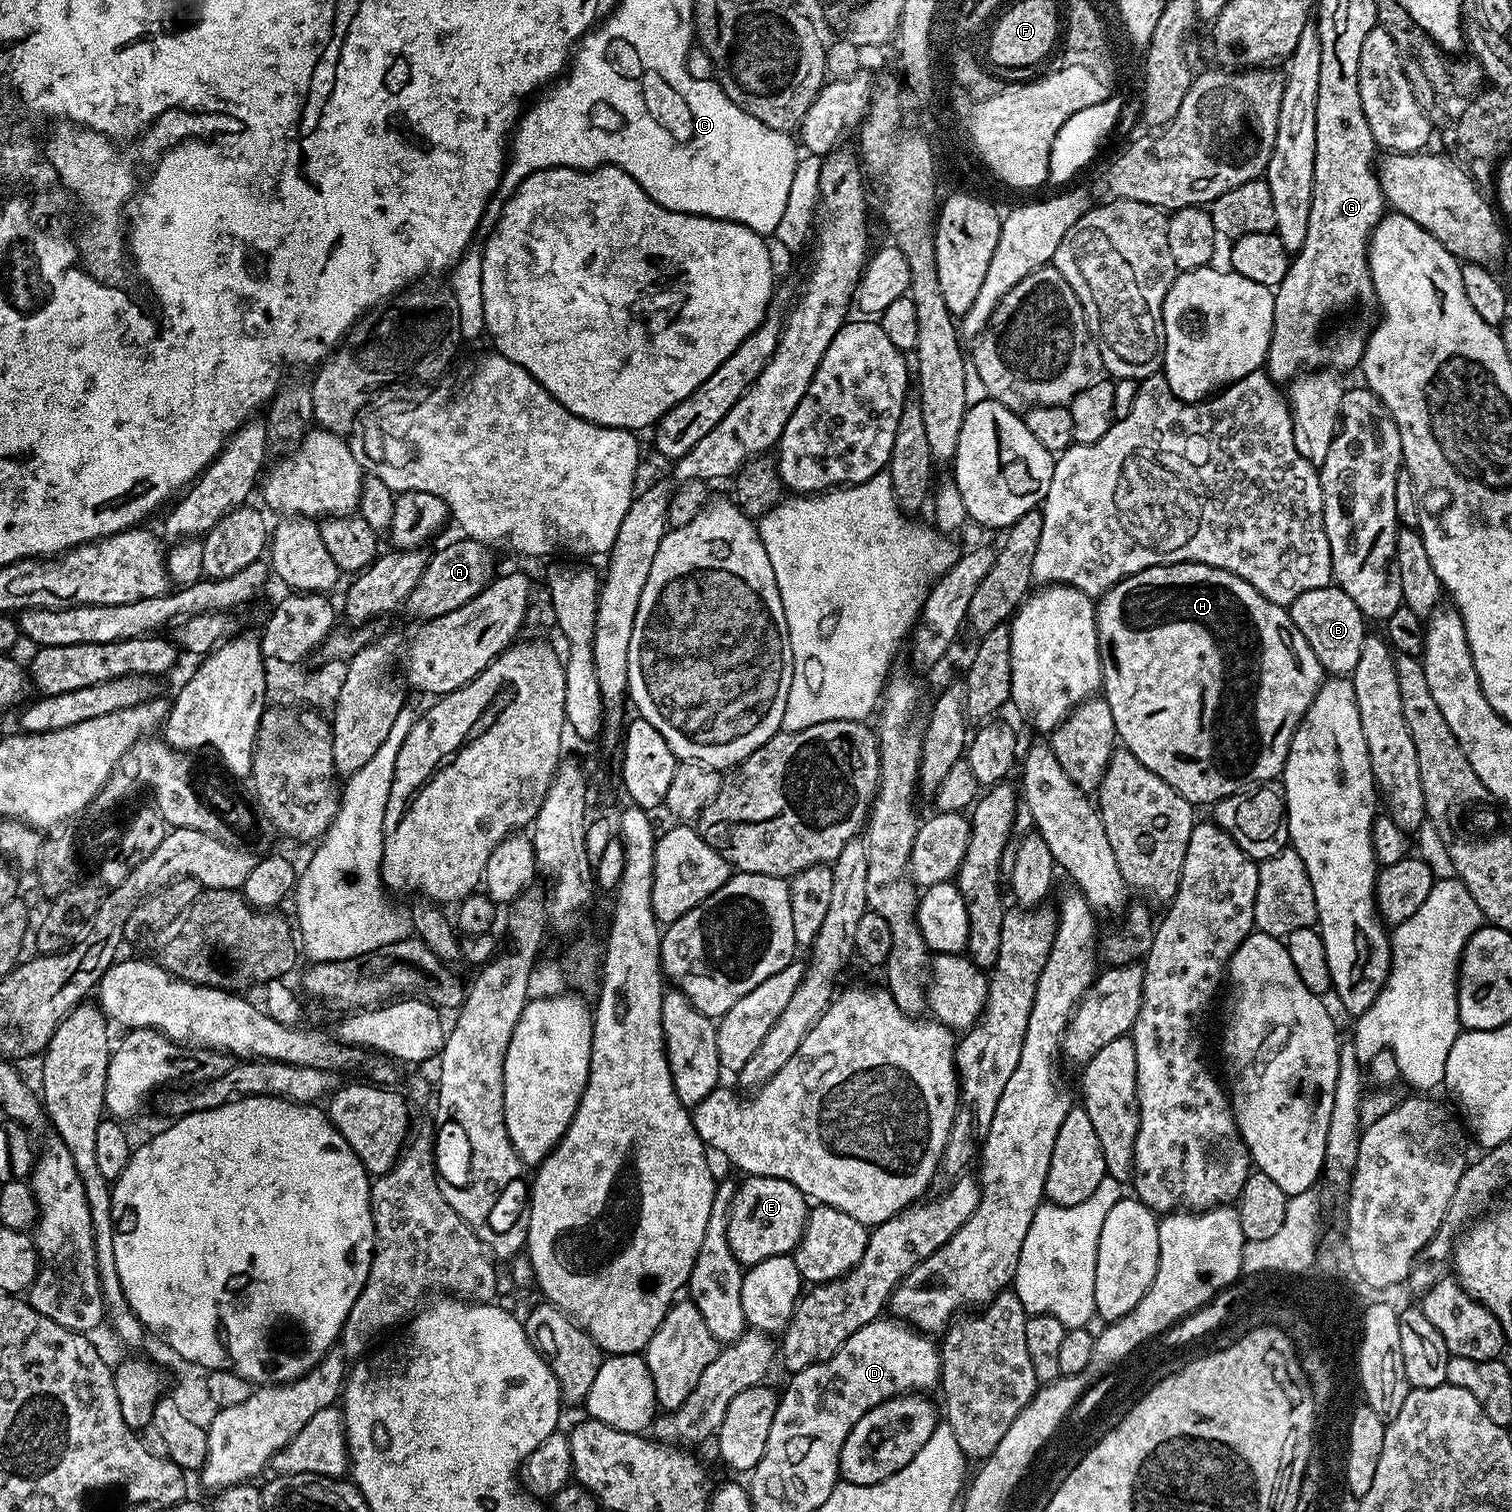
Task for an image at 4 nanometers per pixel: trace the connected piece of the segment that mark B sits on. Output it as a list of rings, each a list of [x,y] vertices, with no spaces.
[[[1329,586],[1318,590],[1306,590],[1306,594],[1298,594],[1292,604],[1287,605],[1288,616],[1298,626],[1302,638],[1310,642],[1310,650],[1318,658],[1325,673],[1336,678],[1347,677],[1358,666],[1358,650],[1362,650],[1362,642],[1366,635],[1365,616],[1354,606],[1350,594],[1341,588]]]

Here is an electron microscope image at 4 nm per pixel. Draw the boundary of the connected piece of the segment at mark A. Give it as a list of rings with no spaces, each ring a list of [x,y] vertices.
[[[459,539],[429,555],[422,578],[406,601],[406,609],[408,608],[410,615],[421,616],[419,619],[424,622],[445,616],[450,614],[450,610],[458,610],[458,606],[466,606],[466,602],[470,602],[483,588],[492,583],[493,549],[477,540]]]

